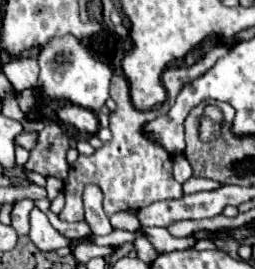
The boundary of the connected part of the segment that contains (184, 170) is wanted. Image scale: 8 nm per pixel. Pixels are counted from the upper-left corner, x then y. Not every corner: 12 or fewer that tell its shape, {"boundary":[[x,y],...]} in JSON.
{"boundary":[[185,155],[173,157],[173,177],[183,183],[193,175]]}

